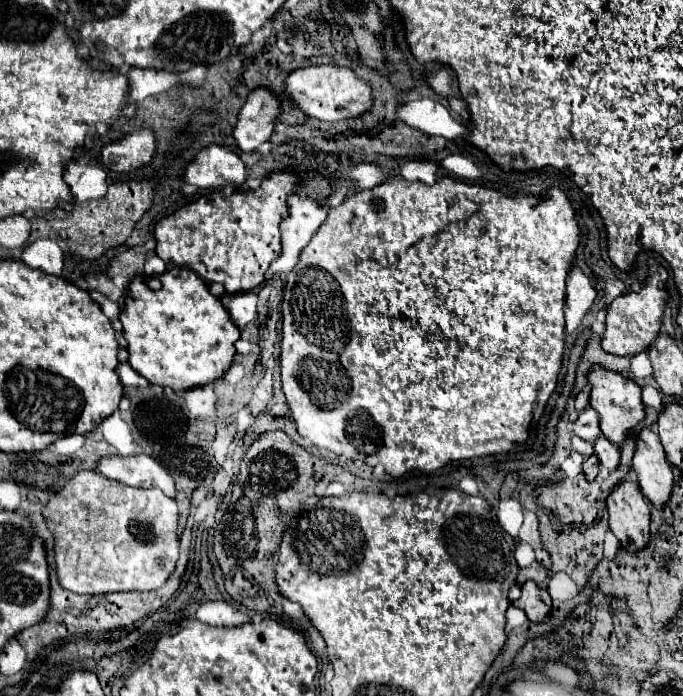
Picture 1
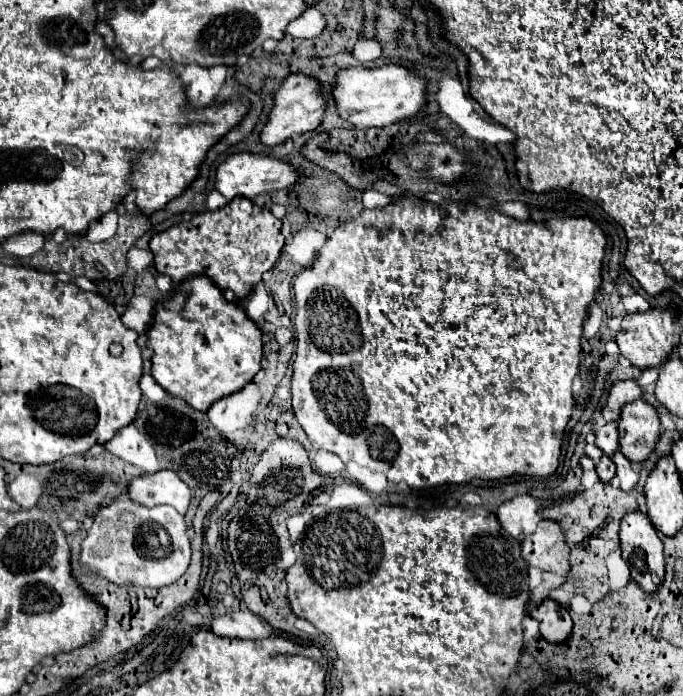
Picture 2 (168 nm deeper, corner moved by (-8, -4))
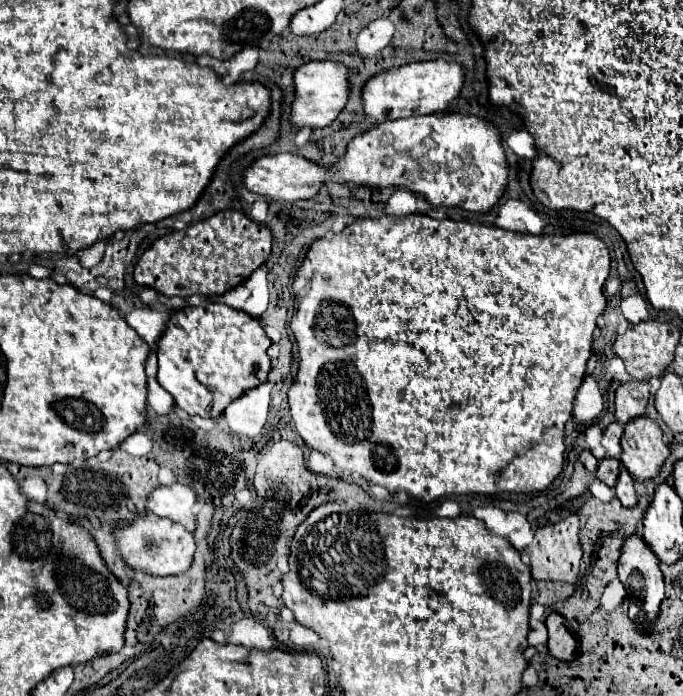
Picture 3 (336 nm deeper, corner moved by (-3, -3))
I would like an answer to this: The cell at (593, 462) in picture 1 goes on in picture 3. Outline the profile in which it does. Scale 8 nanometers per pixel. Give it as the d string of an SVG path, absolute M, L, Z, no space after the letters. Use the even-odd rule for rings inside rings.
M604 457L604 459L598 463L596 477L598 477L600 481L604 481L608 487L614 487L614 485L616 485L618 473L620 473L620 461L618 461L618 459Z

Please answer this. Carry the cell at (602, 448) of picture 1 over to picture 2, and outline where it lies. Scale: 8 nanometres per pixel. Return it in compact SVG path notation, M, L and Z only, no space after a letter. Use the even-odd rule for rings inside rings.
M615 452L615 456L611 460L617 466L617 476L621 480L621 490L631 492L635 488L635 484L639 482L639 474L633 470L633 464L621 452Z

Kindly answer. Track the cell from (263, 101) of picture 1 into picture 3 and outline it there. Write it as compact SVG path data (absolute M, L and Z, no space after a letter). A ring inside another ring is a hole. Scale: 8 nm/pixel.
M310 61L294 73L294 101L290 111L290 125L294 129L322 129L330 125L344 109L348 99L348 69L334 61Z

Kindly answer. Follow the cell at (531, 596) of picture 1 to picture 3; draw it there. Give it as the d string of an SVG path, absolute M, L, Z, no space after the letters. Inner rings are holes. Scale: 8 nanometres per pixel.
M550 613L546 617L548 629L548 649L556 659L572 661L576 657L576 639L566 627L566 619L560 613Z

